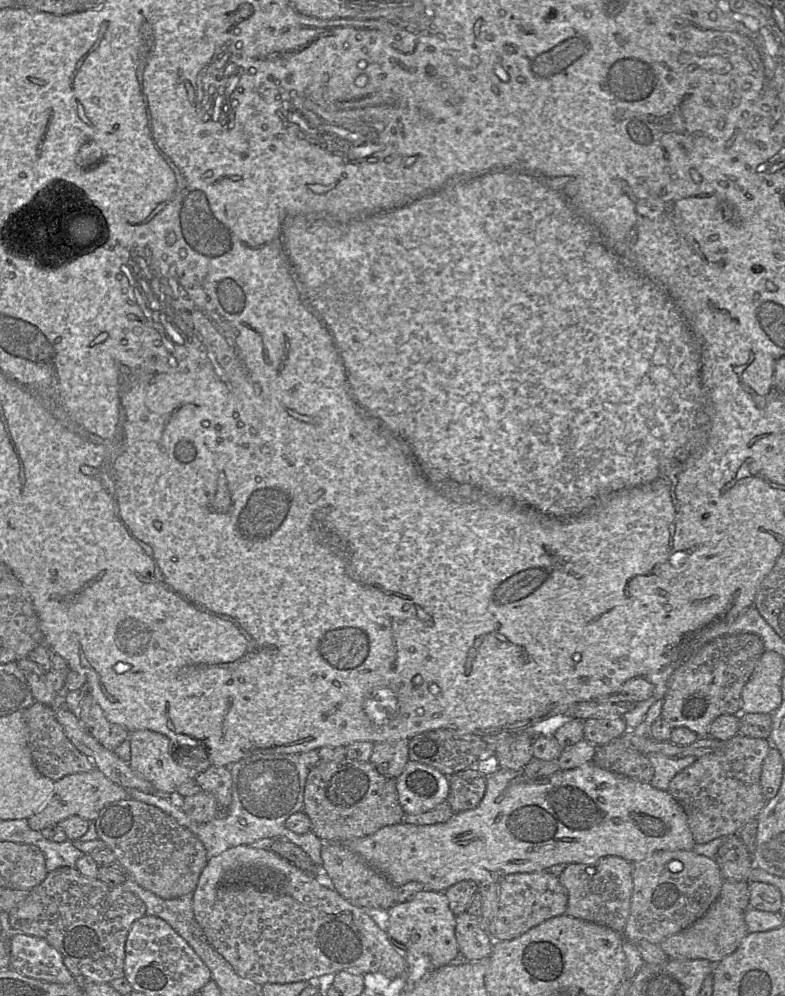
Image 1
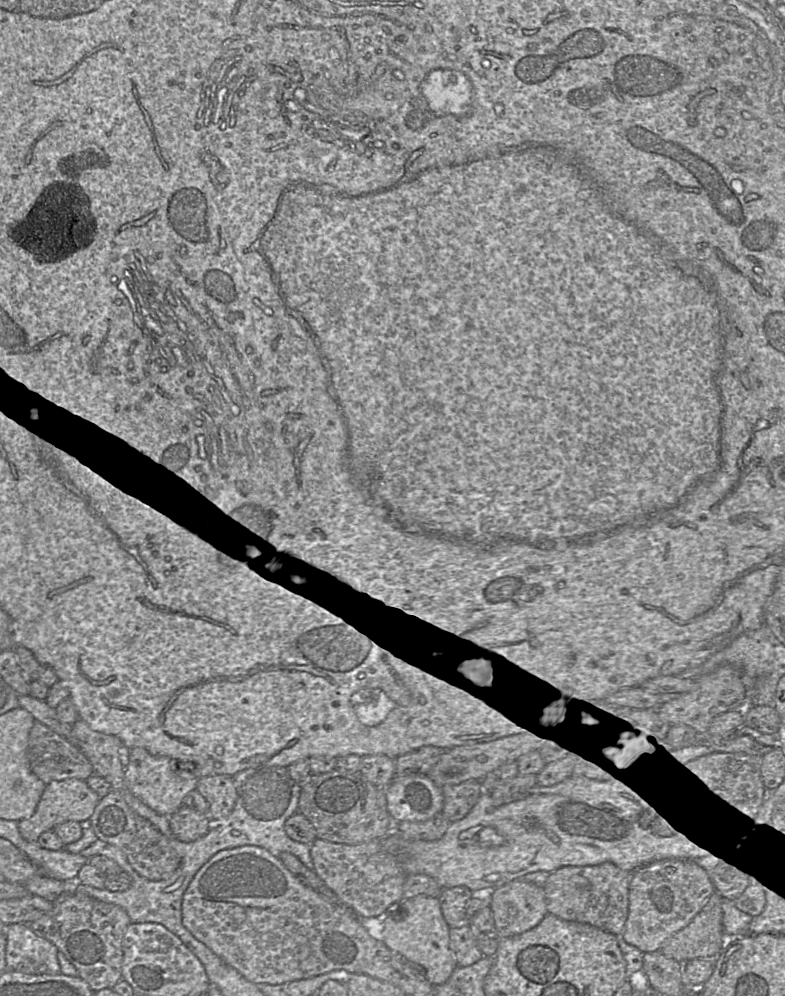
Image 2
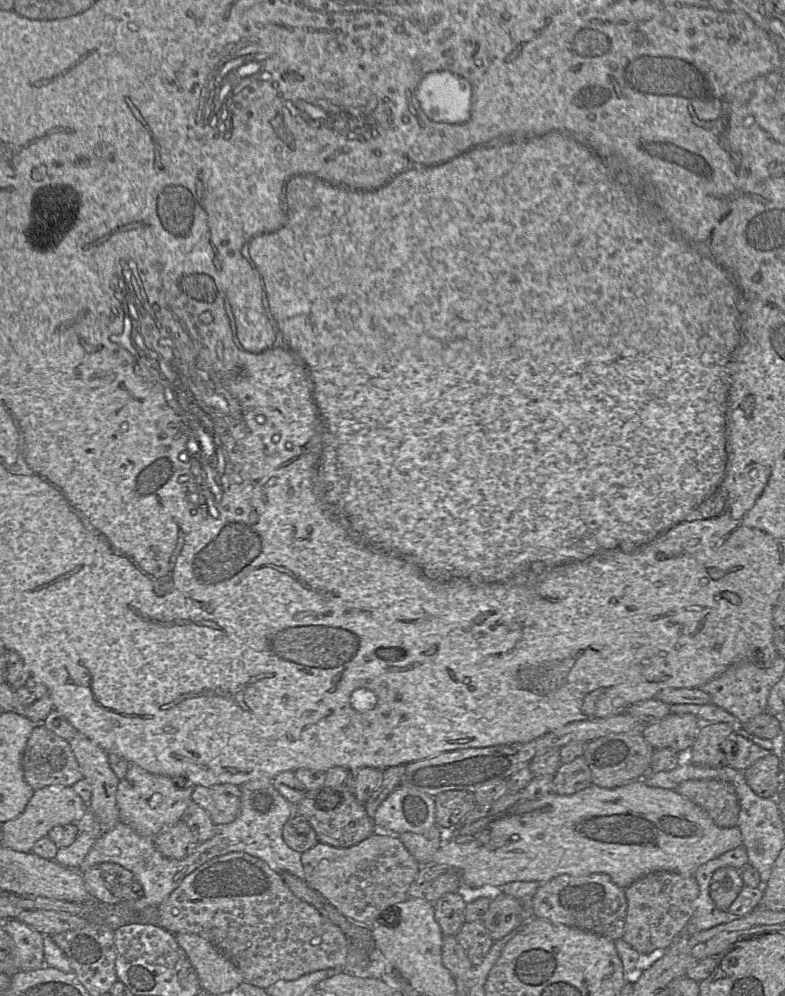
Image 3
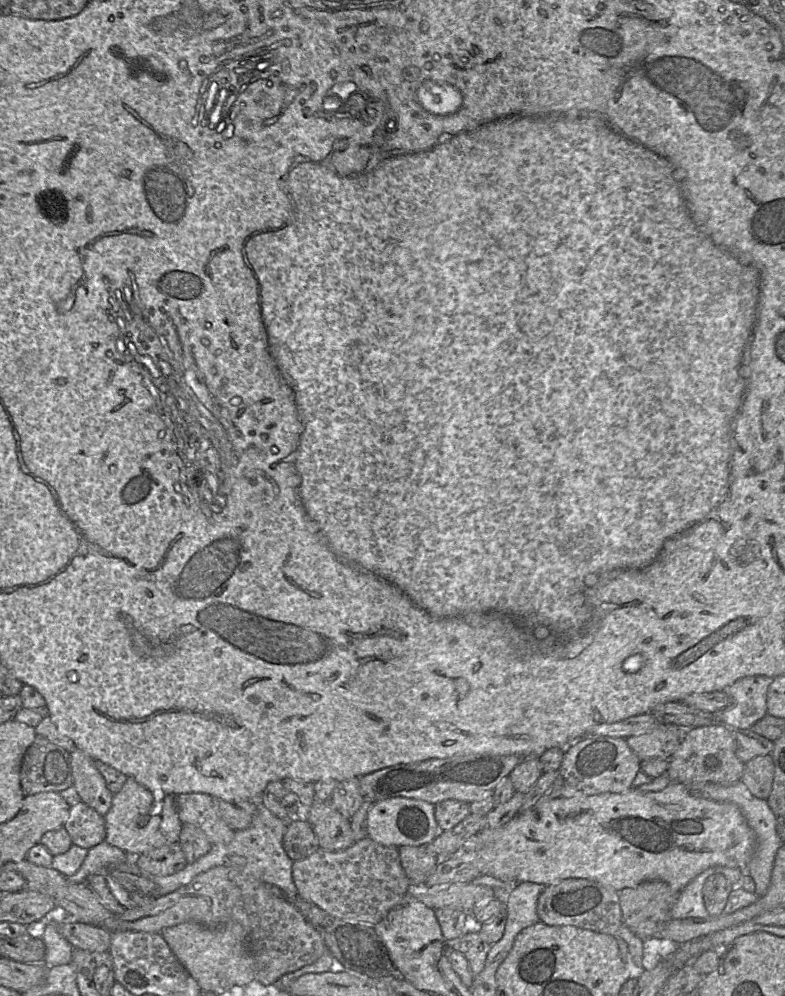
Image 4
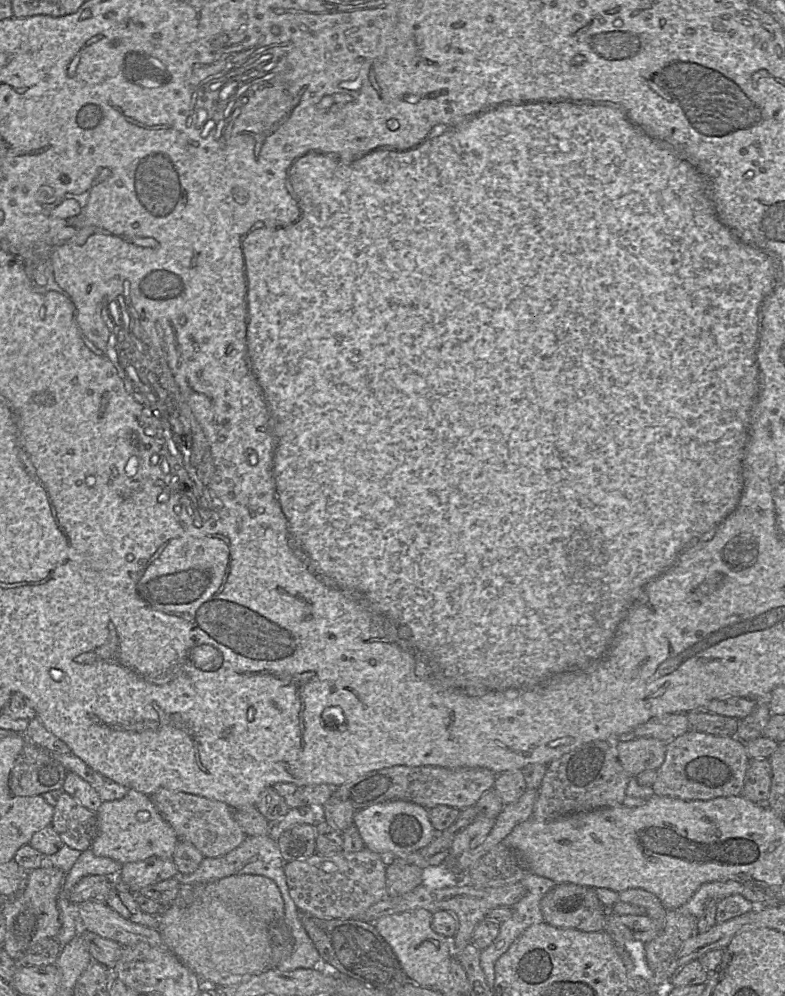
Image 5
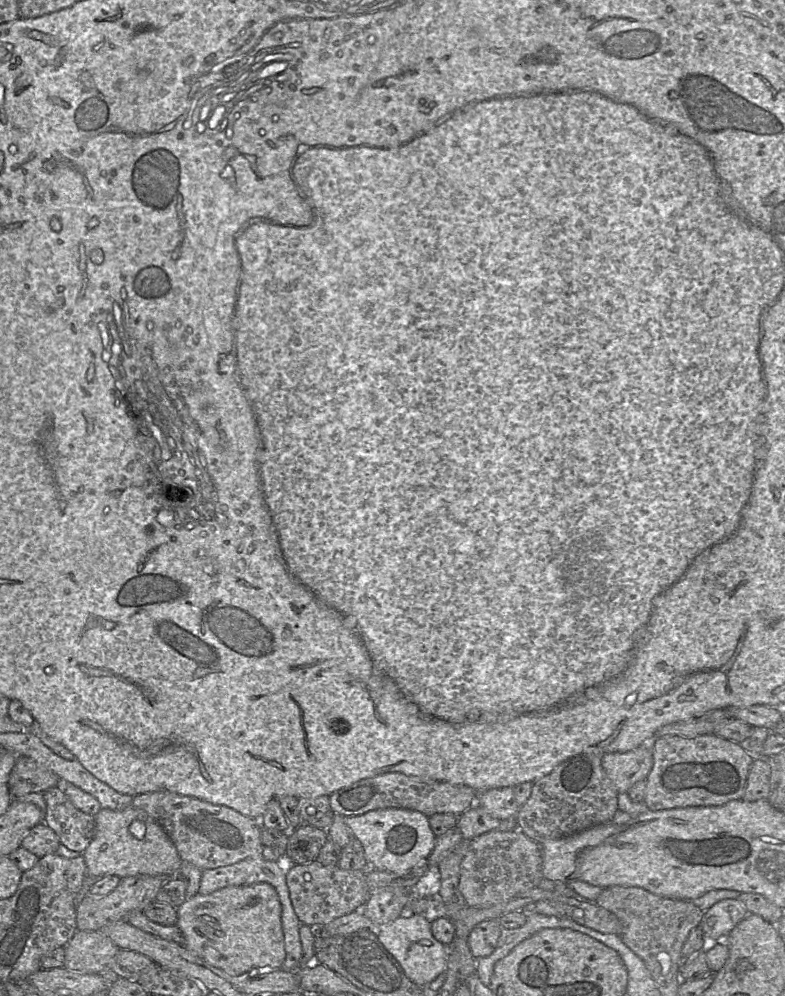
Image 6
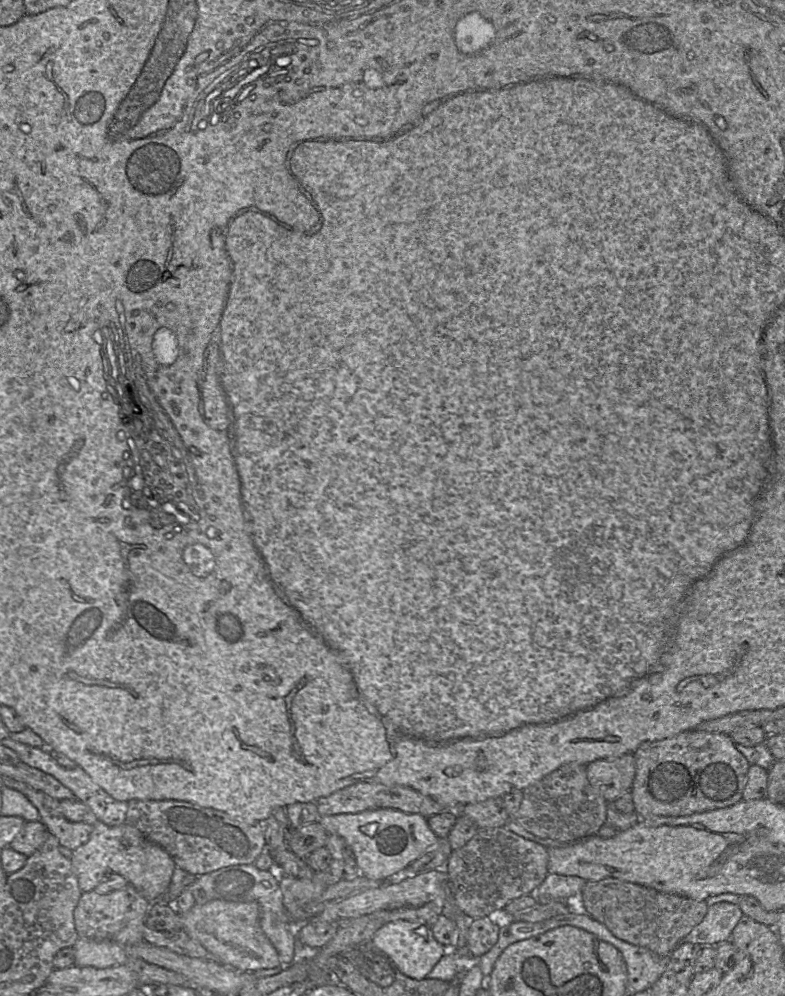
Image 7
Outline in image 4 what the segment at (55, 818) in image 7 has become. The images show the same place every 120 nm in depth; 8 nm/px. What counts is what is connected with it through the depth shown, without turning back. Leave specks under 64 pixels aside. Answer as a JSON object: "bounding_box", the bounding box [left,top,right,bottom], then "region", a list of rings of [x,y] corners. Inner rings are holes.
{"bounding_box":[64,801,106,850],"region":[[[82,801],[70,807],[64,827],[72,844],[88,850],[106,837],[104,817]]]}

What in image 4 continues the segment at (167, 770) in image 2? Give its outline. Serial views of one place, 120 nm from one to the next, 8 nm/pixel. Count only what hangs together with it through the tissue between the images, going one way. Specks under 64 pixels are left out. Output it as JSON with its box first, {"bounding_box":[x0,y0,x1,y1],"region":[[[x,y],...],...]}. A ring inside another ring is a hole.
{"bounding_box":[104,777,182,856],"region":[[[127,777],[122,789],[114,794],[111,807],[104,816],[109,845],[124,851],[128,856],[139,856],[148,851],[179,841],[182,823],[178,816],[176,796],[159,795]]]}

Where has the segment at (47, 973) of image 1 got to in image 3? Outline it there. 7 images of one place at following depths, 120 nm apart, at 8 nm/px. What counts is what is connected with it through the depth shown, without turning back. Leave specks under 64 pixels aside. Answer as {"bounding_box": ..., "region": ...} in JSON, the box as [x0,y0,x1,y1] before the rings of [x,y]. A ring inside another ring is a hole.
{"bounding_box":[3,919,45,970],"region":[[[17,919],[3,921],[3,928],[13,941],[9,954],[17,970],[45,967],[42,933]]]}

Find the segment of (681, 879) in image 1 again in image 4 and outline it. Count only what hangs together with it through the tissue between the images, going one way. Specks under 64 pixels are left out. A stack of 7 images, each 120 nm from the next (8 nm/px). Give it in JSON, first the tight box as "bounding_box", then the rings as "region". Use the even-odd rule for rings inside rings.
{"bounding_box":[618,881,679,941],"region":[[[648,881],[633,888],[625,888],[618,892],[623,923],[642,941],[648,938],[660,938],[661,930],[673,917],[671,910],[679,893],[663,881]]]}

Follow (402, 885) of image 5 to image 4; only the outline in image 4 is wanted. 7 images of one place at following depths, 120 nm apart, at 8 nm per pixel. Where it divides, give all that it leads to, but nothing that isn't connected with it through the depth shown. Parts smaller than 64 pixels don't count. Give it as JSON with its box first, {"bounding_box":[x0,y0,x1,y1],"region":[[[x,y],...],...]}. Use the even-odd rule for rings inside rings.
{"bounding_box":[399,845,437,885],"region":[[[427,845],[399,847],[399,856],[411,885],[425,885],[437,865],[437,856]]]}

